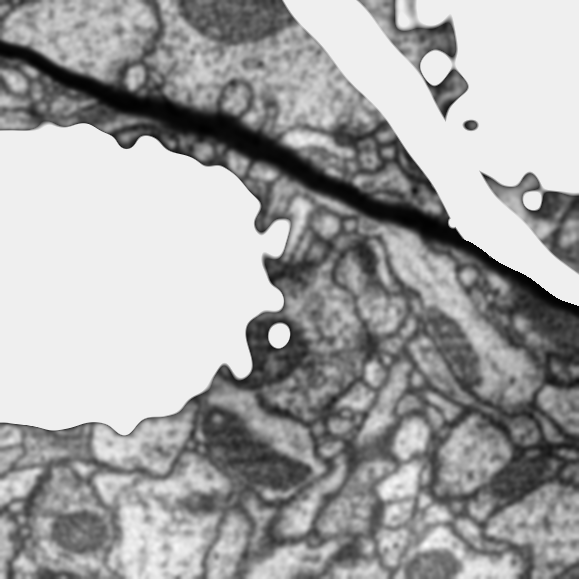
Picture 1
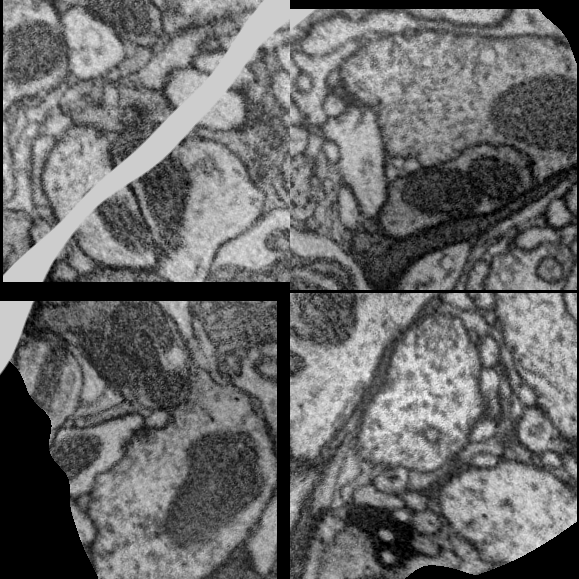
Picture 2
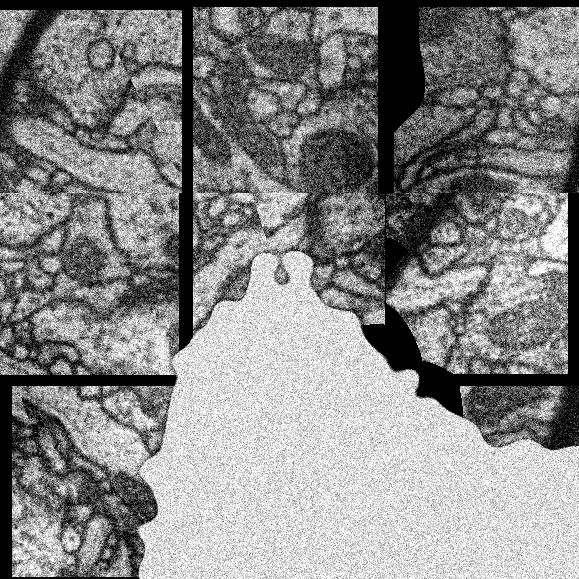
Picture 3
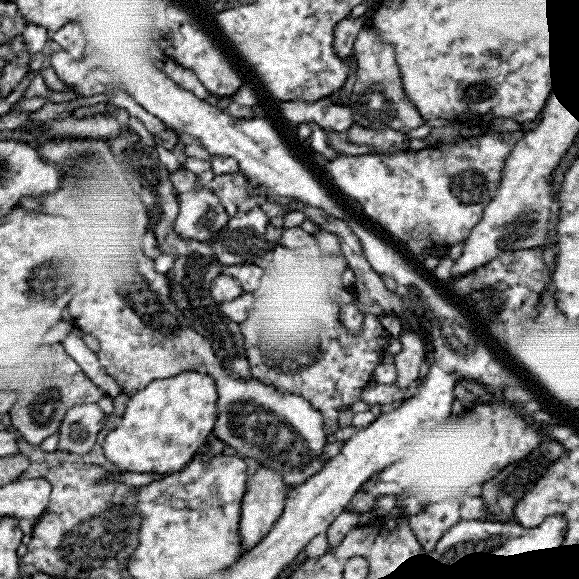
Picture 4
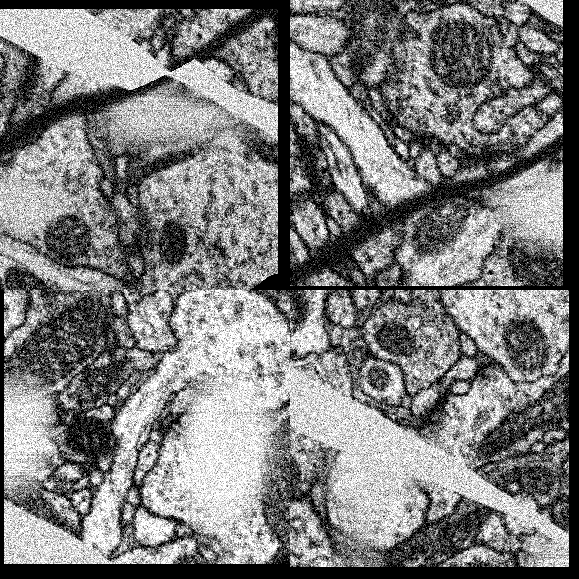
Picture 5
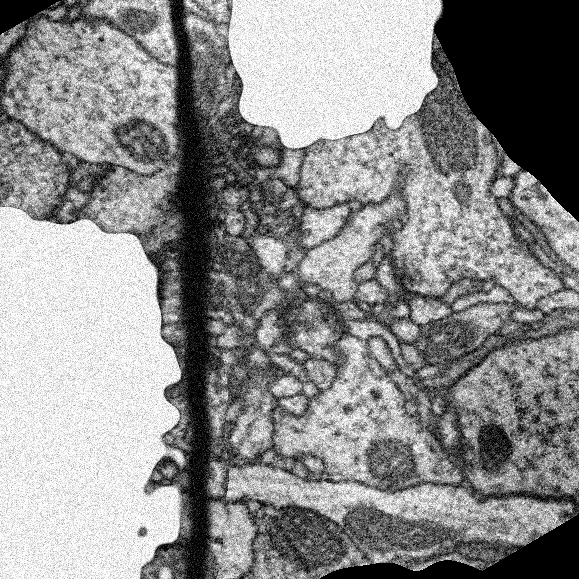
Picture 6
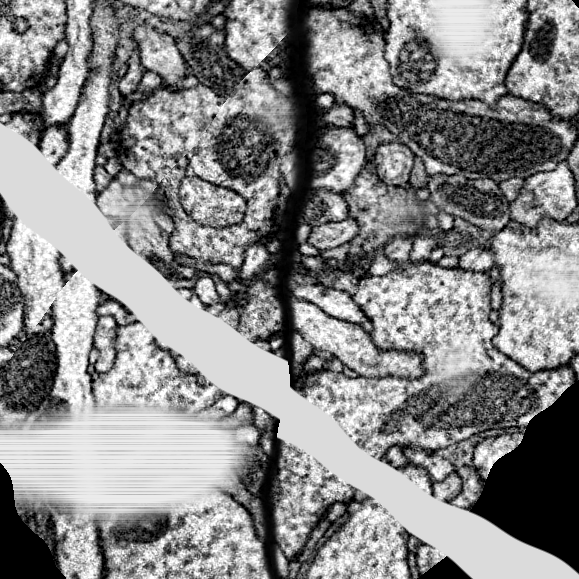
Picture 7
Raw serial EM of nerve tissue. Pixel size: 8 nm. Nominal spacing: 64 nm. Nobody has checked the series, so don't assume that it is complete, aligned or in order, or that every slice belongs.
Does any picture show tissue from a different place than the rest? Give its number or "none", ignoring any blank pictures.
2

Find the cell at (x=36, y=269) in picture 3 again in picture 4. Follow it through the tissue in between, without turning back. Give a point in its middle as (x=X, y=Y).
(x=338, y=140)

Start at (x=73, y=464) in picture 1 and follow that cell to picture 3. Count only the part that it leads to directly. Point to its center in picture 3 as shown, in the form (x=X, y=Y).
(x=542, y=267)

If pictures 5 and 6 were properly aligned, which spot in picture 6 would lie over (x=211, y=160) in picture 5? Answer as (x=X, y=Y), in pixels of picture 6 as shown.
(x=501, y=352)

